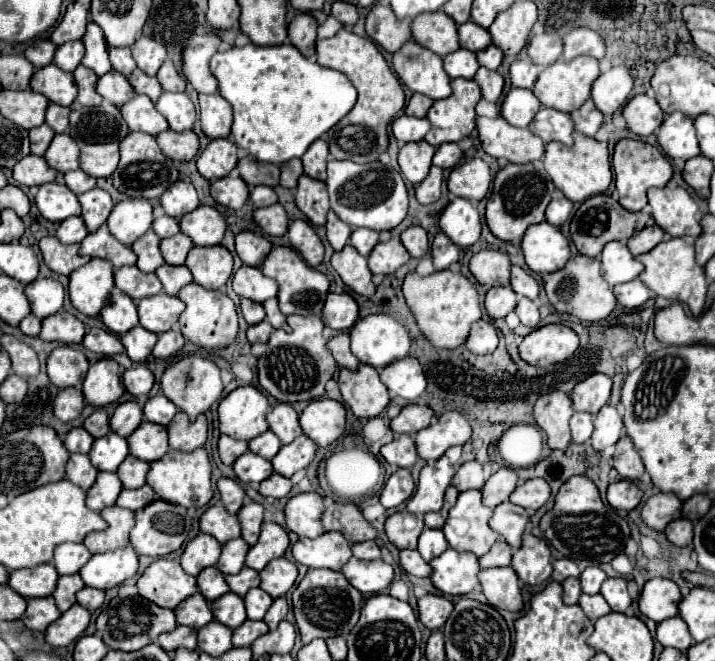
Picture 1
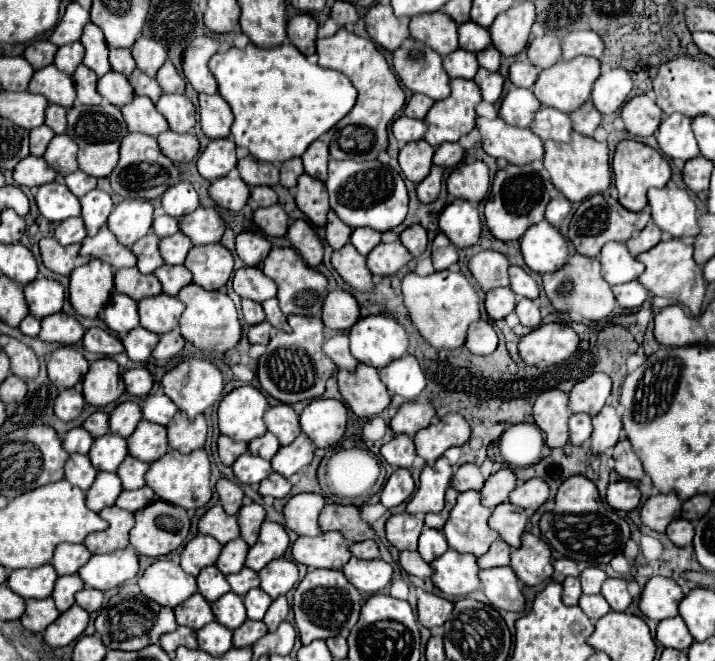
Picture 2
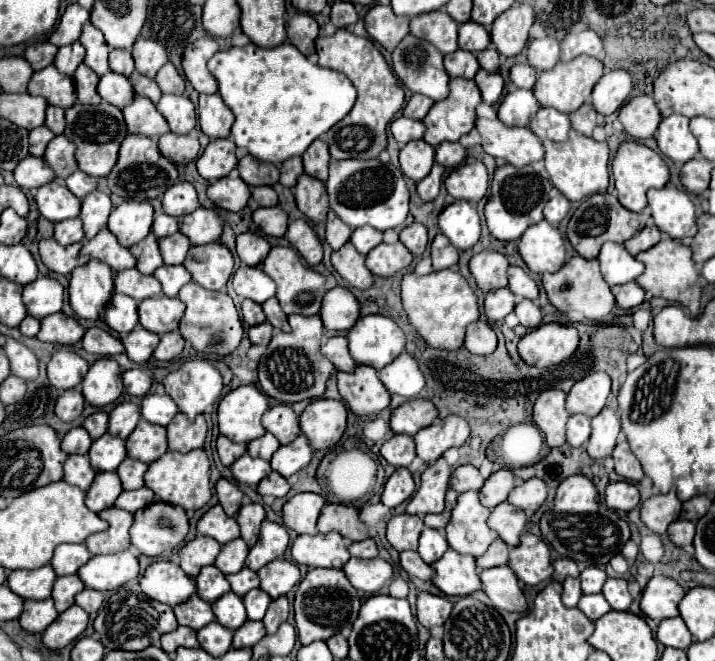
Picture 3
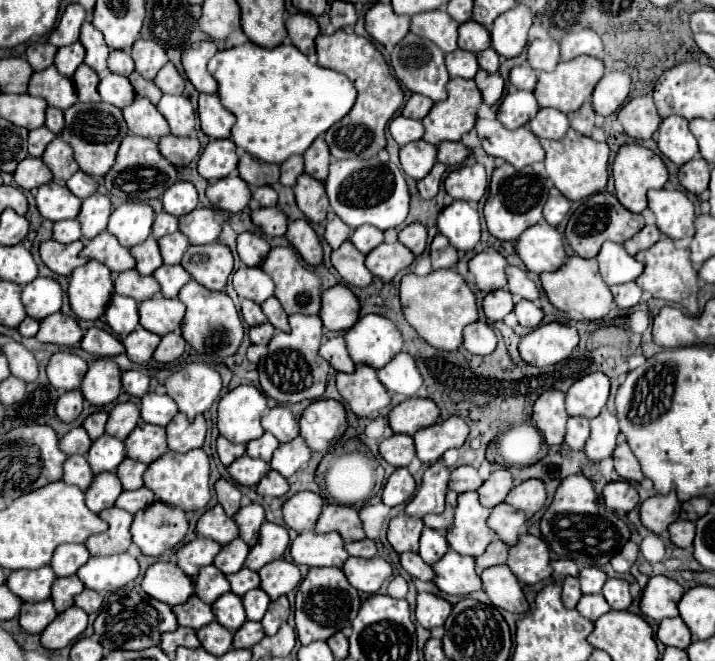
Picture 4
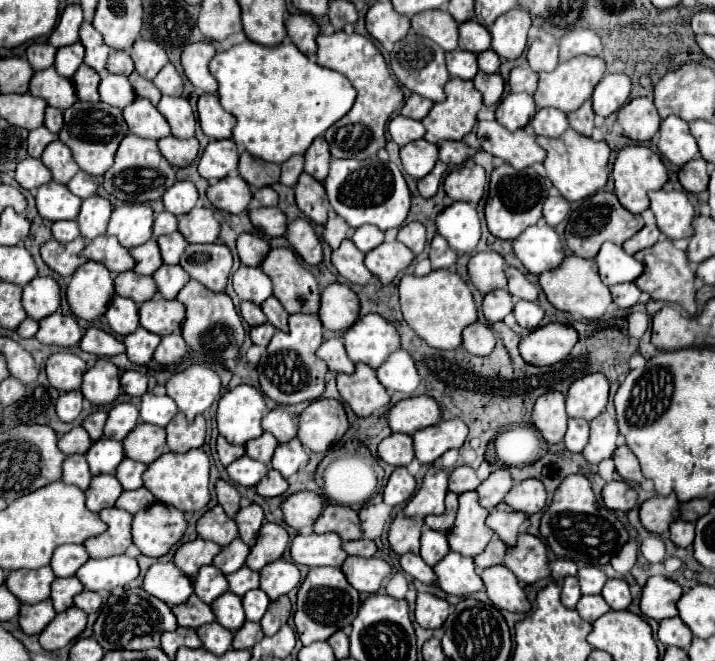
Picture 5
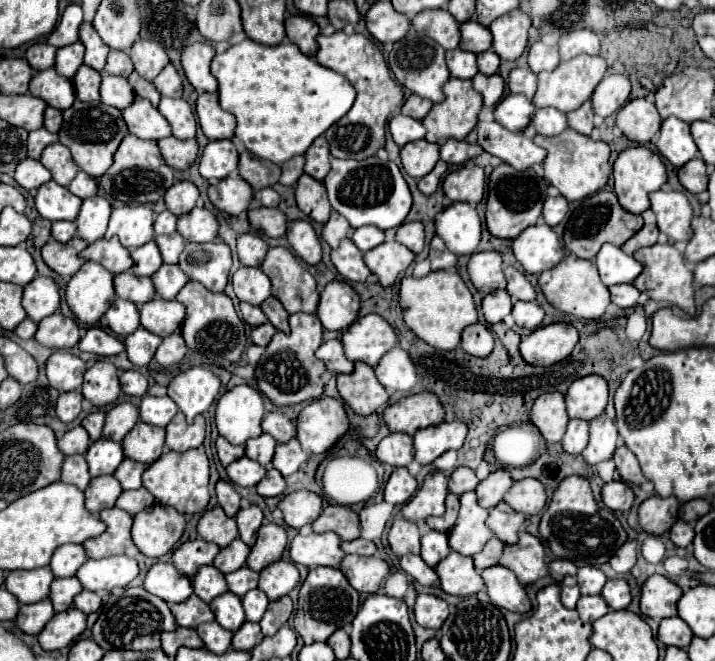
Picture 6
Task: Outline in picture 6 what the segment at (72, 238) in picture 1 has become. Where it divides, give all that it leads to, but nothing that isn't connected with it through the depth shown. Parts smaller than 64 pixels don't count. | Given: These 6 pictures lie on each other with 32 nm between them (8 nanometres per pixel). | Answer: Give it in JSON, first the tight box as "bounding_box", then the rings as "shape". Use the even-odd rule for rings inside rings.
{"bounding_box":[52,222,76,242],"shape":[[[54,222],[52,236],[56,242],[70,242],[72,238],[76,238],[76,222]]]}

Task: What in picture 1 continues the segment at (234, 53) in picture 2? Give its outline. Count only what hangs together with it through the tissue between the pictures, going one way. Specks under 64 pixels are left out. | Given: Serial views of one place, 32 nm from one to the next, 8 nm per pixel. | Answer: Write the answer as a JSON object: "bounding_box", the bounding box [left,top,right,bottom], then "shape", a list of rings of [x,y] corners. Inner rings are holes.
{"bounding_box":[210,44,356,164],"shape":[[[246,44],[244,48],[232,46],[226,52],[216,52],[210,60],[210,70],[216,76],[220,96],[234,108],[232,136],[238,148],[248,150],[248,154],[260,162],[282,164],[292,158],[300,158],[308,146],[328,132],[338,120],[342,120],[356,104],[356,88],[338,70],[324,68],[316,62],[304,58],[292,44],[280,46],[256,46]]]}

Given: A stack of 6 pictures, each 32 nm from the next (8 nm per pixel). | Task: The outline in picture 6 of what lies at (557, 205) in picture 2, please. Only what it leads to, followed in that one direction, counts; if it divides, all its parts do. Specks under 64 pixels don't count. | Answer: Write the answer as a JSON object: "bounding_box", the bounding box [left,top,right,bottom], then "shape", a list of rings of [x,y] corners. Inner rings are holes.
{"bounding_box":[544,196,568,226],"shape":[[[556,196],[556,198],[546,198],[544,202],[544,222],[548,226],[556,226],[568,212],[568,200],[564,196]]]}

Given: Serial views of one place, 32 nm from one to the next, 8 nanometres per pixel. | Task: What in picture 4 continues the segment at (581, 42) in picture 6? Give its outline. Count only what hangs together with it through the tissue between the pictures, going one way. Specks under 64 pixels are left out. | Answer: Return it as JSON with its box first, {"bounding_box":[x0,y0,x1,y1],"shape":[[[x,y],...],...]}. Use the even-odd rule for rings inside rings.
{"bounding_box":[560,30,602,60],"shape":[[[580,30],[580,32],[570,32],[560,40],[560,58],[562,60],[572,60],[576,56],[602,56],[602,40],[596,32],[592,30]]]}

